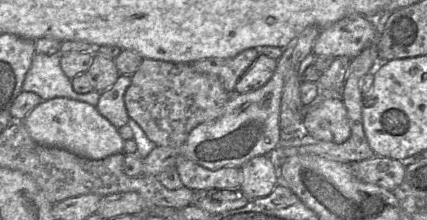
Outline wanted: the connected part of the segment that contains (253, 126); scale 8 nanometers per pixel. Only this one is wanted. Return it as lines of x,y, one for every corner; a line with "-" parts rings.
308,26
283,49
273,76
254,92
232,94
223,115
191,130
186,141
178,147
155,147
142,161
143,176
157,177
162,171
175,167
179,157
191,160
207,169
242,167
258,155
269,155
280,144
282,131
280,112
283,87
292,70
312,52
313,44
322,29

